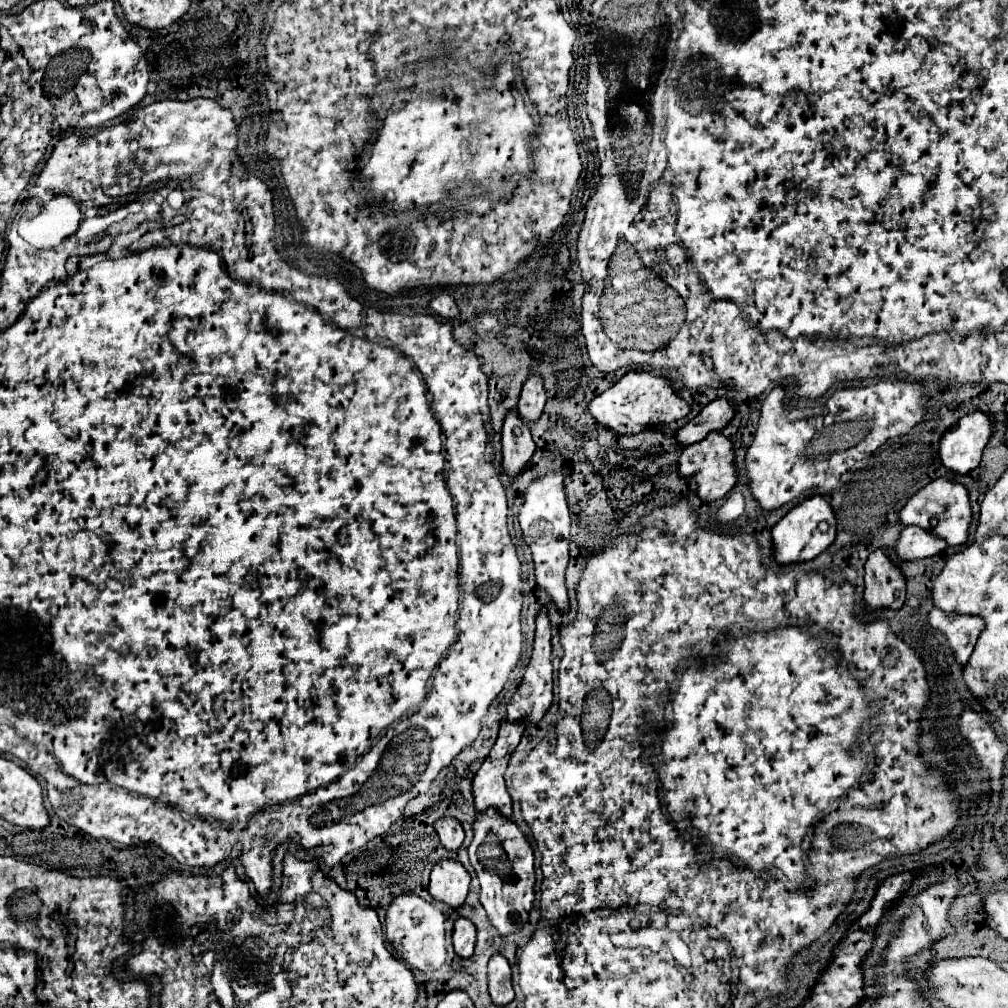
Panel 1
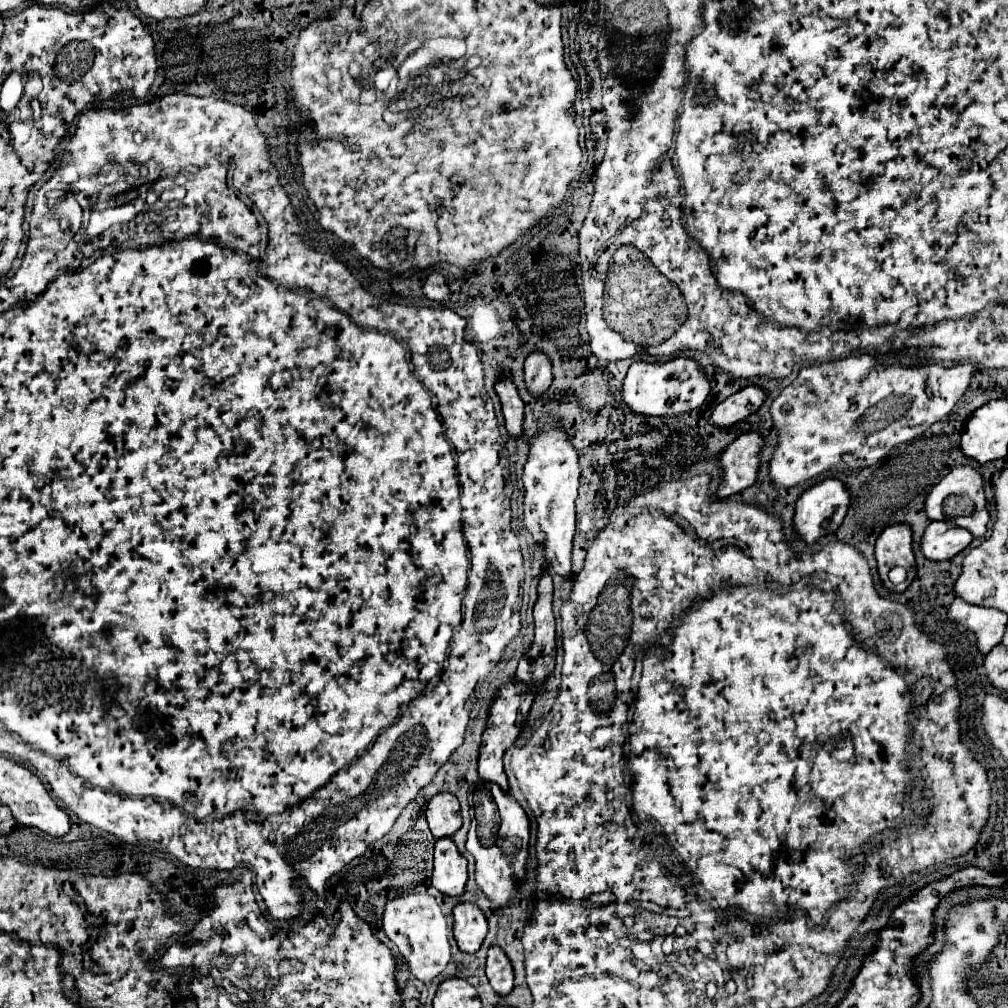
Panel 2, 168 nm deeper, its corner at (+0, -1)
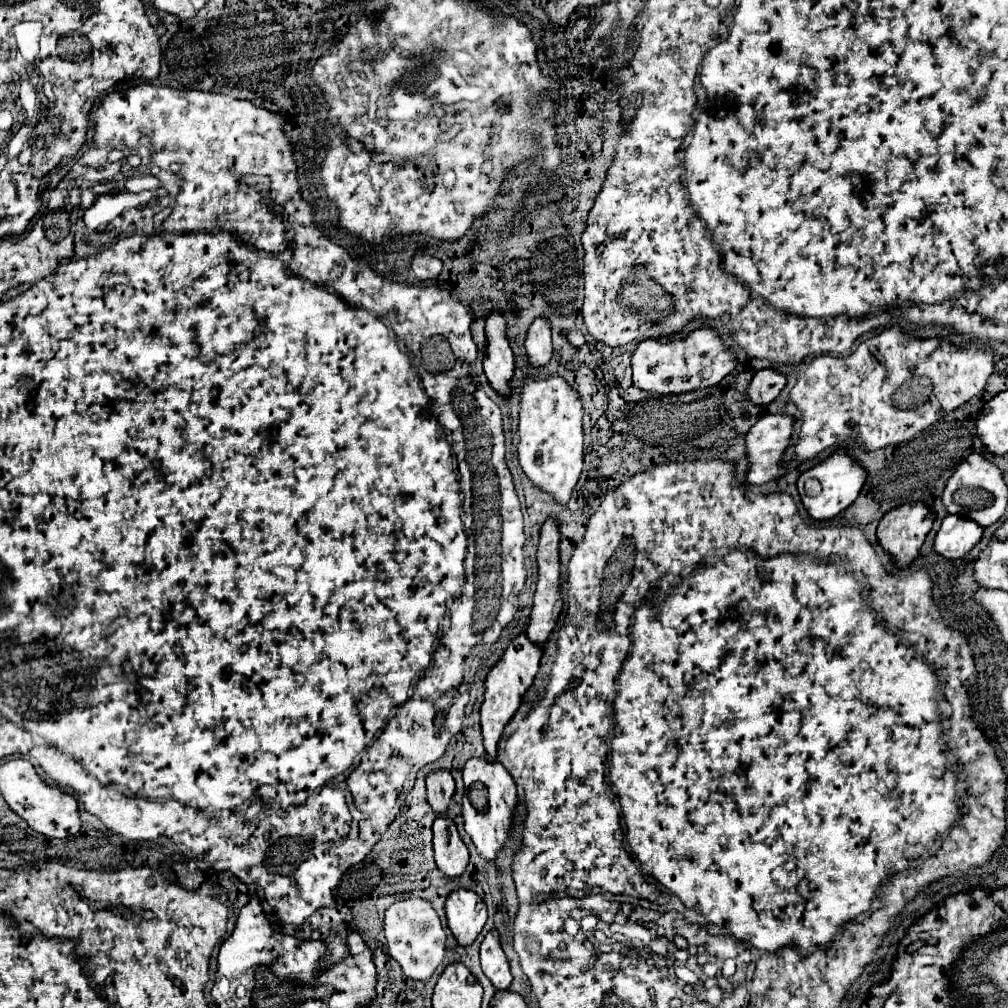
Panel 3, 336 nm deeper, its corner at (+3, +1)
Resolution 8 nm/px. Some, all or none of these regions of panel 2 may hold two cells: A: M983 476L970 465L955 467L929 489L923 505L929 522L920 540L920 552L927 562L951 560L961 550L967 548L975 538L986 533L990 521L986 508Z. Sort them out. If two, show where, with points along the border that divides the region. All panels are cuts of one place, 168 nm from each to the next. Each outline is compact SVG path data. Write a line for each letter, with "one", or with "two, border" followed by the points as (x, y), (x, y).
A: two, border (931, 521), (949, 521), (965, 529), (973, 538)

